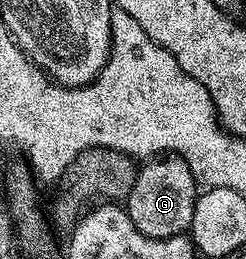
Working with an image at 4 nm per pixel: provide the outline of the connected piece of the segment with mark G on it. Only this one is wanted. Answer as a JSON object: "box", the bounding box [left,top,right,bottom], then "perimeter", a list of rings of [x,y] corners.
{"box":[124,153,199,239],"perimeter":[[[163,153],[147,158],[139,166],[136,185],[132,185],[132,193],[125,199],[124,206],[142,233],[153,239],[167,239],[189,232],[199,191],[199,184],[186,160],[179,155]]]}

